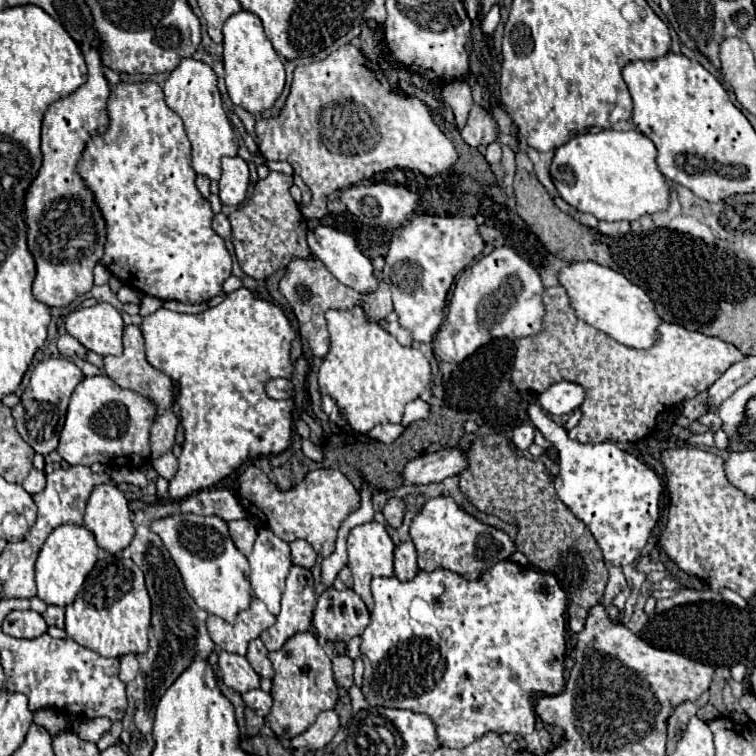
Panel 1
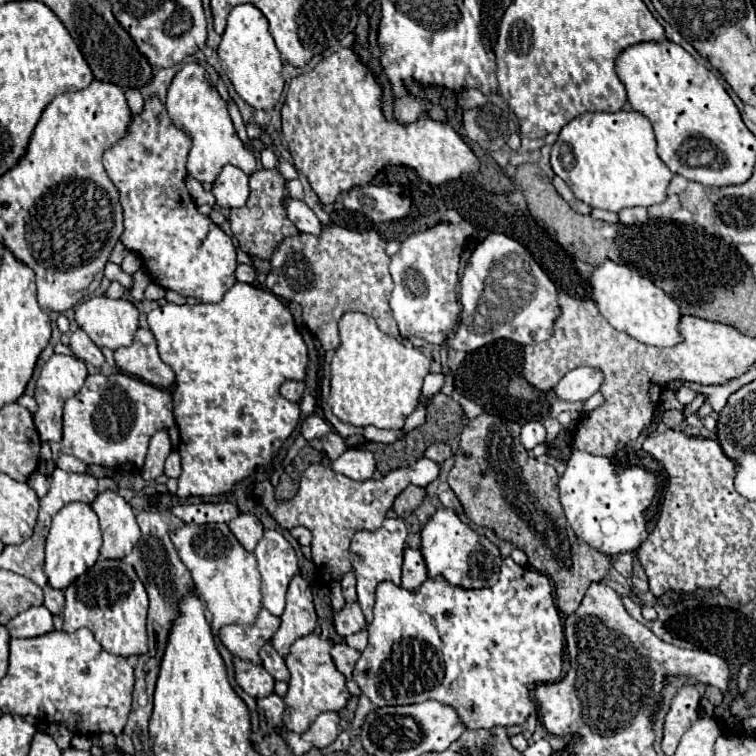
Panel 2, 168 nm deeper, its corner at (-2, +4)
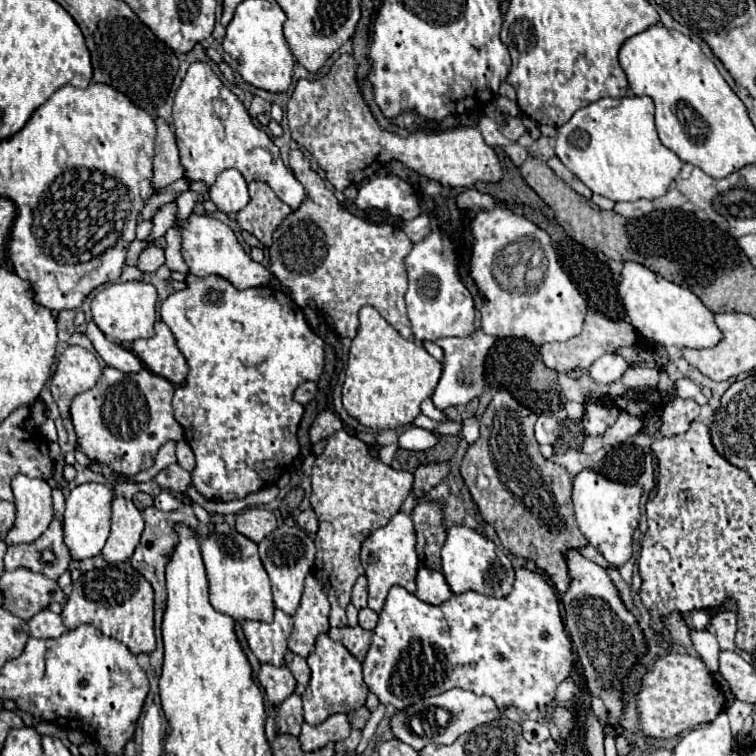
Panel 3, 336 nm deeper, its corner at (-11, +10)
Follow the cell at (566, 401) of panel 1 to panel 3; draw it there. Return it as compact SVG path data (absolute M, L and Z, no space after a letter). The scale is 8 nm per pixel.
M606 354L602 358L598 358L590 368L588 368L588 376L596 382L596 384L610 384L616 382L624 372L626 372L628 364L622 356L618 354Z

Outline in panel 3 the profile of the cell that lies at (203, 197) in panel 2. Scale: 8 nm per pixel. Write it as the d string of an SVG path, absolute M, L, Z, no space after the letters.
M154 114L154 122L158 128L156 158L154 158L154 188L158 190L180 180L184 176L184 166L180 166L172 126L158 114Z

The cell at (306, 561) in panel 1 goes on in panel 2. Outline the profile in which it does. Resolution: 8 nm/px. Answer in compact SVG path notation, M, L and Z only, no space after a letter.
M295 526L295 528L291 528L289 532L291 532L291 536L293 536L301 546L309 546L309 544L311 544L311 532L309 532L307 528Z

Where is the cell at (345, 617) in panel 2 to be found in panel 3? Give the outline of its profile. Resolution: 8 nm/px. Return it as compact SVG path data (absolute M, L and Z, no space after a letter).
M362 608L360 614L358 614L358 624L364 628L364 630L374 630L376 628L376 622L378 622L378 614L370 608Z

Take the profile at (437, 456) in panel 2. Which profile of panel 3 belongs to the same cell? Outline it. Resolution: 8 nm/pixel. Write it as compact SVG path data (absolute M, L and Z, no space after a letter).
M444 462L444 464L426 464L426 466L420 466L416 472L414 472L414 490L412 494L418 498L422 498L426 492L430 492L434 486L438 486L450 472L450 466Z

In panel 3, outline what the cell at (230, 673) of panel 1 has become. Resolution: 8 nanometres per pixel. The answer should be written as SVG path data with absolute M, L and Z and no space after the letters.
M262 664L258 670L258 682L266 690L266 698L276 706L296 688L296 680L286 666Z

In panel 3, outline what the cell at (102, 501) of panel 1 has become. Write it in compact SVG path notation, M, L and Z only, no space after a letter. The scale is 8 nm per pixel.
M128 498L112 500L112 532L102 548L102 558L108 562L124 562L140 544L144 532L144 518Z

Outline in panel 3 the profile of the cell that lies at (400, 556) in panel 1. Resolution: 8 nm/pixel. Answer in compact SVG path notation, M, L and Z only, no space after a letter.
M422 566L416 574L416 596L428 604L442 604L450 598L452 590L446 584L440 570L428 570Z

